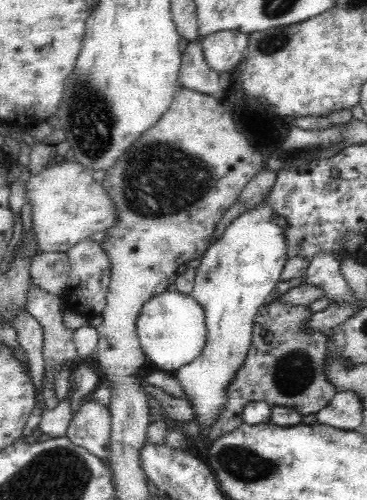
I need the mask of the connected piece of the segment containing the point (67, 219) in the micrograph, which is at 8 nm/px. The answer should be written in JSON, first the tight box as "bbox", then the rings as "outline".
{"bbox":[25,162,116,252],"outline":[[[63,162],[61,165],[51,165],[33,175],[25,183],[25,203],[33,207],[33,237],[37,237],[39,252],[69,252],[82,239],[91,237],[97,231],[107,231],[115,223],[116,211],[114,203],[108,197],[102,183],[95,180],[92,170],[77,162]]]}

